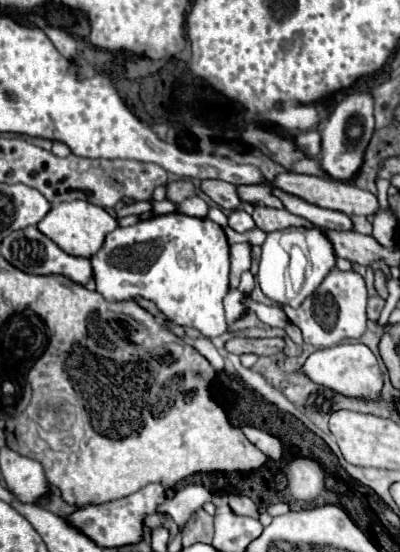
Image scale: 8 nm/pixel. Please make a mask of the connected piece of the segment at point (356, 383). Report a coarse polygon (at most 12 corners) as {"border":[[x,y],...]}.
{"border":[[360,342],[318,350],[302,370],[350,398],[378,398],[382,374]]}

